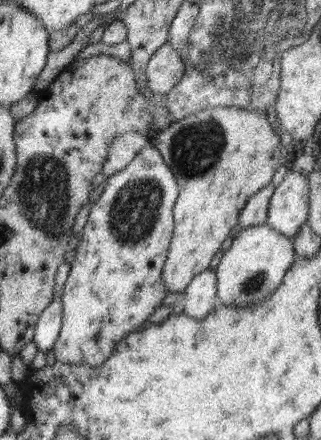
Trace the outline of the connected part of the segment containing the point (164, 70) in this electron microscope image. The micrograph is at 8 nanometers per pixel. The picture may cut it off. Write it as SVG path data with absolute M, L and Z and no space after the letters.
M165 43L146 65L149 89L166 96L184 74L184 64L177 51Z

